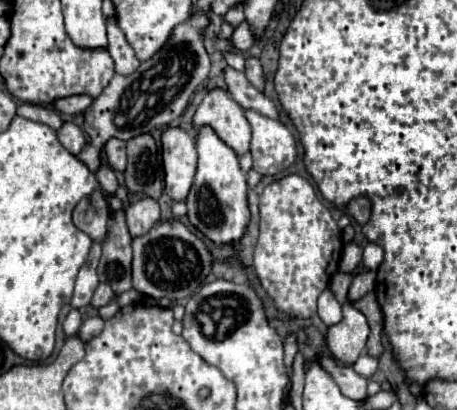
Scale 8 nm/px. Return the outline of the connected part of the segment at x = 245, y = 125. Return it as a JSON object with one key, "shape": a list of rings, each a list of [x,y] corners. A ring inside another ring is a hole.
{"shape":[[[210,89],[194,115],[194,129],[210,125],[218,137],[232,147],[238,155],[250,149],[252,129],[244,115],[244,109],[230,97],[226,89]]]}

